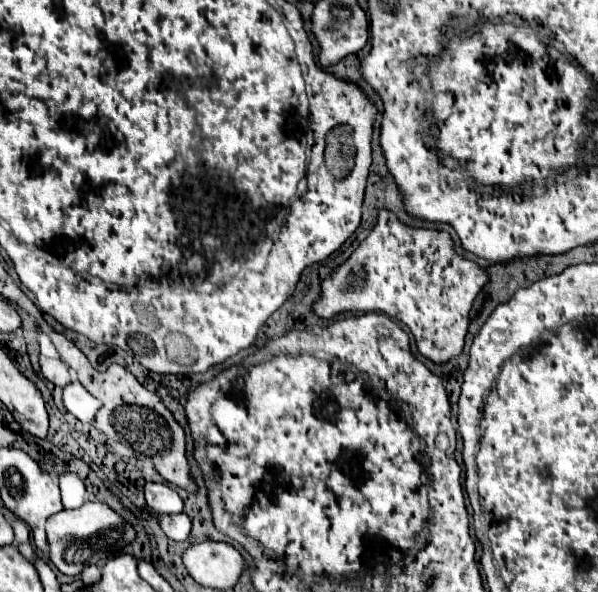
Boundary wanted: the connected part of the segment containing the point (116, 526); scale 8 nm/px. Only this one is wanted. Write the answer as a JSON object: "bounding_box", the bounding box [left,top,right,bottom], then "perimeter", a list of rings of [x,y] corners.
{"bounding_box":[47,502,135,576],"perimeter":[[[85,502],[75,510],[61,510],[59,514],[47,520],[47,540],[49,540],[49,558],[59,572],[75,576],[81,574],[91,564],[105,562],[119,554],[135,538],[135,530],[123,522],[109,506],[101,502]]]}

